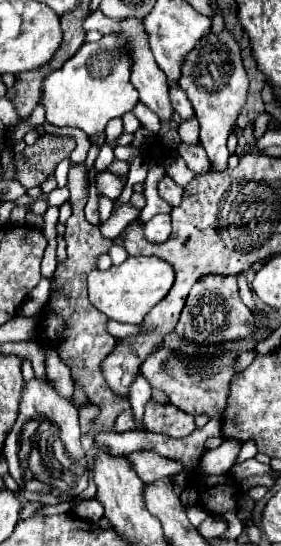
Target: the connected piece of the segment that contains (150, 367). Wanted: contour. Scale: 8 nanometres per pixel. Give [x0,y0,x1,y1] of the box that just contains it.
[140,348,240,422]

